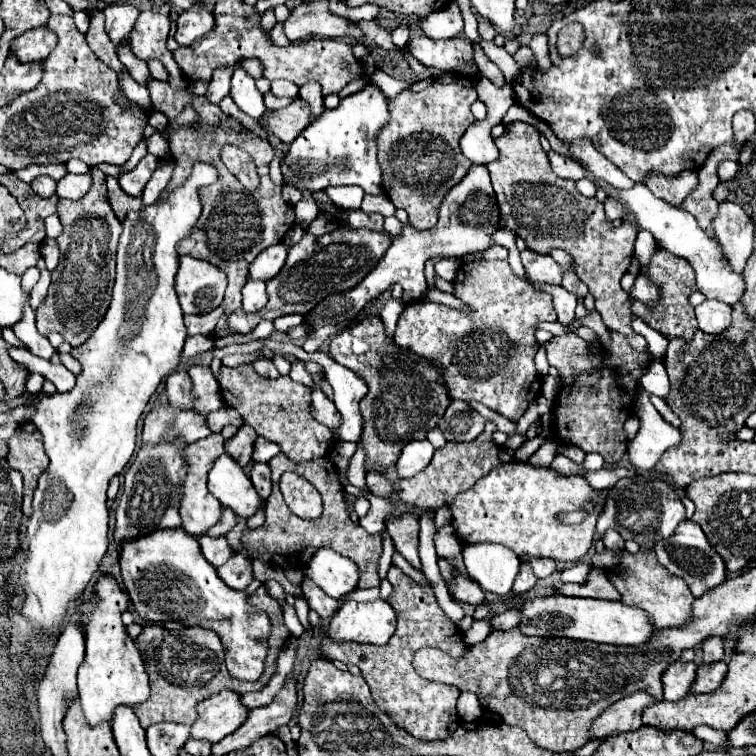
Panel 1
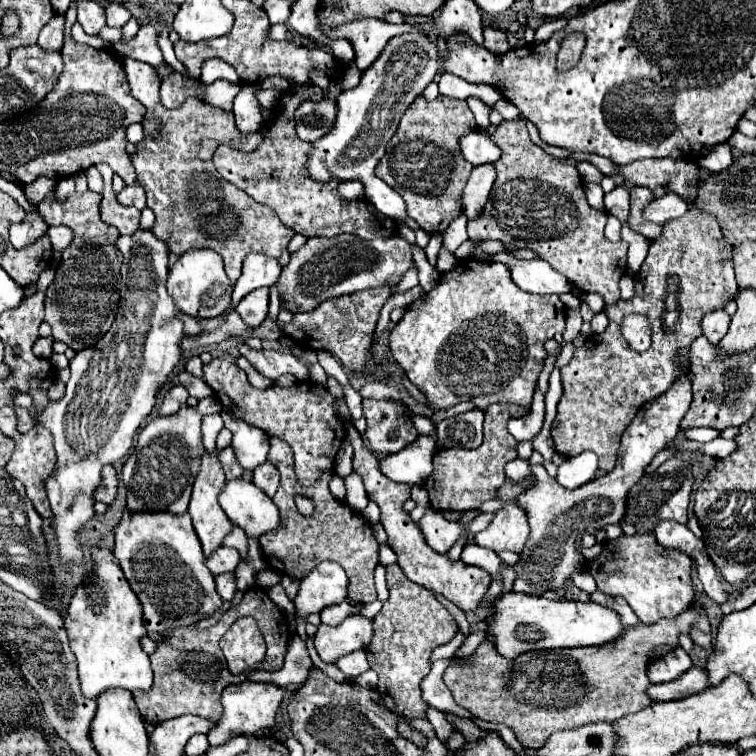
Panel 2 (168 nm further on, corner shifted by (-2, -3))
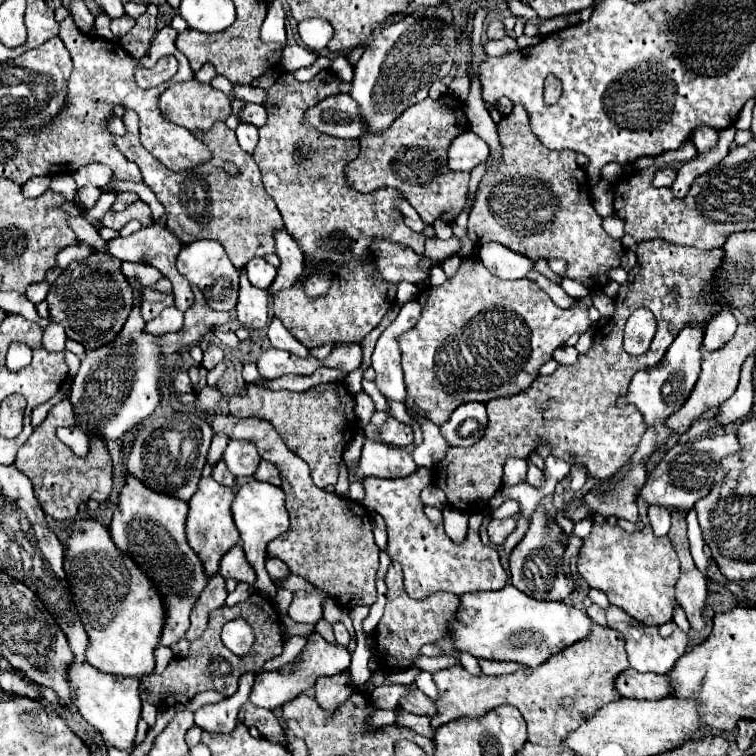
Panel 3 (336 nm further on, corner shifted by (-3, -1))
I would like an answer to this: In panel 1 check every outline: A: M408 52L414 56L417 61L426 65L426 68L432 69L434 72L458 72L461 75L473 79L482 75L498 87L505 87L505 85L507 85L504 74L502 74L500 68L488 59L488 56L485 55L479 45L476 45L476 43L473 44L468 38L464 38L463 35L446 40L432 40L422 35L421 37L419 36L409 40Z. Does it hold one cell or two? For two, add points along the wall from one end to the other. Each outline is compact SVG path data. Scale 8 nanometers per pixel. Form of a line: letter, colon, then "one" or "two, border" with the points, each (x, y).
A: two, border (472, 43), (473, 60), (479, 74)

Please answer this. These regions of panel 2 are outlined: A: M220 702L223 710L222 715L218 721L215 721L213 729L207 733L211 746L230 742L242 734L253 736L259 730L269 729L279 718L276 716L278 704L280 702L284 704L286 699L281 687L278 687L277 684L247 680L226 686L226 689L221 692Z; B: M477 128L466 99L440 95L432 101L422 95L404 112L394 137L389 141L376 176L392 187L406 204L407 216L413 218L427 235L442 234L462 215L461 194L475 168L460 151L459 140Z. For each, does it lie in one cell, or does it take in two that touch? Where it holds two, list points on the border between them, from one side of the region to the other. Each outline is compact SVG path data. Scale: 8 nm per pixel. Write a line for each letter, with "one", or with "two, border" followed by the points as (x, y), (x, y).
A: one
B: one

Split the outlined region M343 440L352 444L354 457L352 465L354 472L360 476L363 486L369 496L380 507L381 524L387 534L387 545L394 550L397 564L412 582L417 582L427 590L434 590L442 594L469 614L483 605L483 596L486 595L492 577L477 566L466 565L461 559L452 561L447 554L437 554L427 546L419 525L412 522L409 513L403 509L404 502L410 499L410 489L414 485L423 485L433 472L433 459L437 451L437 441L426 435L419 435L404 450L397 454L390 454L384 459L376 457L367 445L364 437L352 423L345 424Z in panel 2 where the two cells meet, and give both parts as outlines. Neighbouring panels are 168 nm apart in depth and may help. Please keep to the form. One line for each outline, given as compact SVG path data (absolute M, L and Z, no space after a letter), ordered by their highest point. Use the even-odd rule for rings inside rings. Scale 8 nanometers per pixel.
M352 423L345 424L343 440L347 440L354 447L354 457L352 458L354 472L360 476L369 500L373 500L380 507L381 524L388 538L387 545L394 550L397 564L408 579L426 587L429 591L434 590L434 592L442 594L444 598L468 614L482 606L483 596L486 595L492 583L492 577L477 566L466 565L461 562L461 559L452 561L447 554L437 554L431 550L430 546L426 544L419 525L412 522L409 513L403 509L404 502L410 499L411 487L409 484L394 482L382 473L379 469L379 457L376 457L368 449L364 437L358 433Z
M419 435L404 450L379 459L379 469L390 480L397 483L423 485L433 472L433 459L437 441L426 435Z

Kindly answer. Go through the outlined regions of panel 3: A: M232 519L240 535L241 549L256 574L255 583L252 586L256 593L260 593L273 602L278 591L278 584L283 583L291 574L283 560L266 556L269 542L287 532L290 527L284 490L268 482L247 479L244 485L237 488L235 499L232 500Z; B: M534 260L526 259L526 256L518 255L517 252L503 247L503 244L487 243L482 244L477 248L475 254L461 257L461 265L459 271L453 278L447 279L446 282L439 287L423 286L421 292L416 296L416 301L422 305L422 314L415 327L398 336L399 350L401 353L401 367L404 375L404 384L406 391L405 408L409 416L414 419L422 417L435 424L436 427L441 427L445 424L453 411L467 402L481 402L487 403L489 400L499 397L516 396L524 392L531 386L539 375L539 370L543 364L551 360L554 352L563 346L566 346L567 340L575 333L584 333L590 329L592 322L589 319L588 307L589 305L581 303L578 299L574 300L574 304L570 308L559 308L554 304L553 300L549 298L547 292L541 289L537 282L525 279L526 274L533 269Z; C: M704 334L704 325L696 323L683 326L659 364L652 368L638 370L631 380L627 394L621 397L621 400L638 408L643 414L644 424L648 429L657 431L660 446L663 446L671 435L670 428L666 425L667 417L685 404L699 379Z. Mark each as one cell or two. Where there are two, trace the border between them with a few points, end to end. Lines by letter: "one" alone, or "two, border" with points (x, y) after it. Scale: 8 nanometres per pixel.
A: two, border (266, 556), (264, 559), (266, 573), (277, 584)
B: two, border (476, 253), (480, 261), (500, 279), (524, 279)
C: one

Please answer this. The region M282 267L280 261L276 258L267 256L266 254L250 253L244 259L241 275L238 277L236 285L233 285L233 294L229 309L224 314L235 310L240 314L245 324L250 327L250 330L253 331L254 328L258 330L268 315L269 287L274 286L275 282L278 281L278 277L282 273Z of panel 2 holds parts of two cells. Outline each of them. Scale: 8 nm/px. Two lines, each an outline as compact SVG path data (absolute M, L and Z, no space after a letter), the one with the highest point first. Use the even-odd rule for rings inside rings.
M250 253L244 259L240 277L233 285L233 294L229 309L224 314L228 314L231 310L235 310L240 299L258 288L274 286L278 281L280 273L282 273L280 261L266 254Z
M269 287L258 288L240 299L235 311L250 330L258 330L268 315Z

